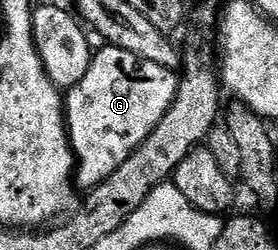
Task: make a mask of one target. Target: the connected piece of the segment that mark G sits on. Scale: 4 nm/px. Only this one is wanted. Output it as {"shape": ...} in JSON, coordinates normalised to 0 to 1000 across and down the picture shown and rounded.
{"shape":[[[367,184],[335,212],[317,296],[288,312],[270,352],[248,356],[230,384],[237,440],[237,532],[252,544],[252,580],[273,644],[273,736],[284,756],[320,760],[360,744],[417,680],[417,664],[446,664],[446,632],[460,632],[576,504],[576,472],[604,456],[619,408],[633,392],[644,308],[629,276],[561,264],[561,248],[532,248],[489,216],[460,216],[460,200],[406,184]]]}

